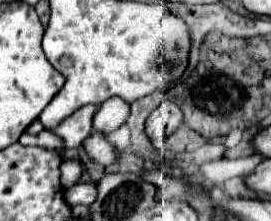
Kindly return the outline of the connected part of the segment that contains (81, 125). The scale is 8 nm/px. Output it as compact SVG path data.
M97 104L83 106L75 114L71 114L71 118L63 120L53 130L57 136L63 138L65 148L77 148L93 132L93 116L95 116L95 110L99 110Z

